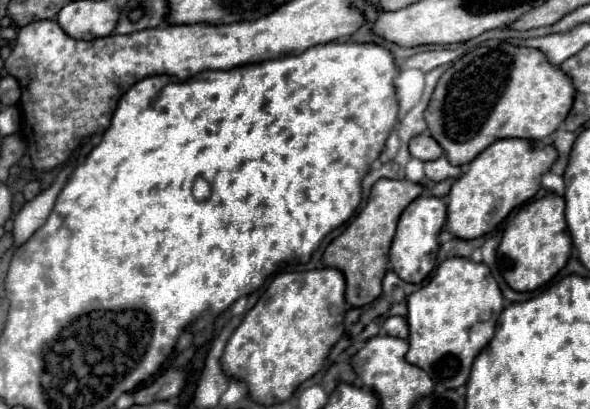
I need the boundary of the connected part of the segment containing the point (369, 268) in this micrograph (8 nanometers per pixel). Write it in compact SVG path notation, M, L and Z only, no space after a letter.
M379 179L369 195L365 209L347 225L347 229L329 243L321 263L339 269L345 277L345 301L351 307L365 307L381 295L381 281L387 271L389 247L403 209L423 193L423 187L407 179Z

